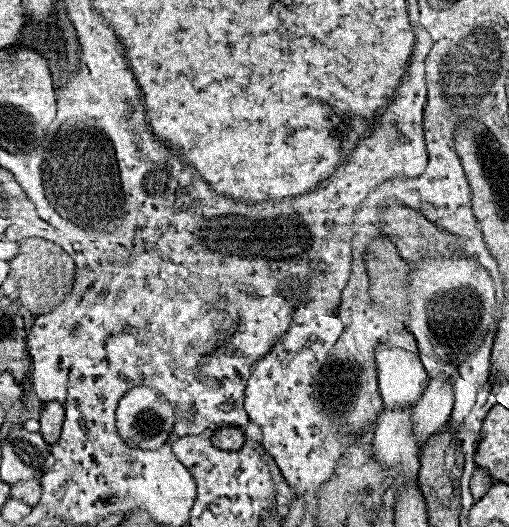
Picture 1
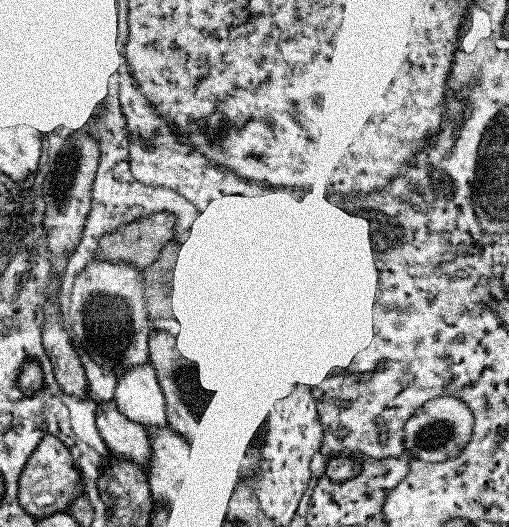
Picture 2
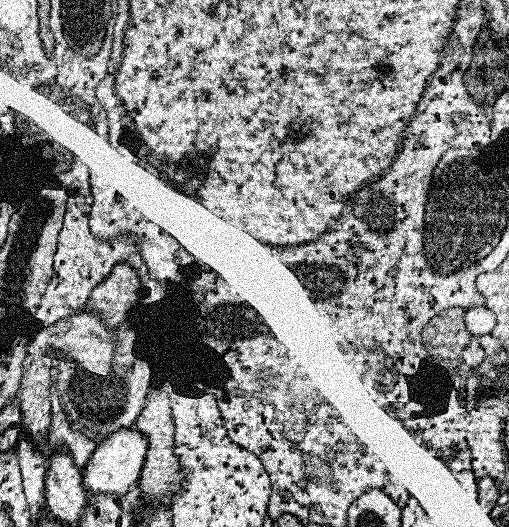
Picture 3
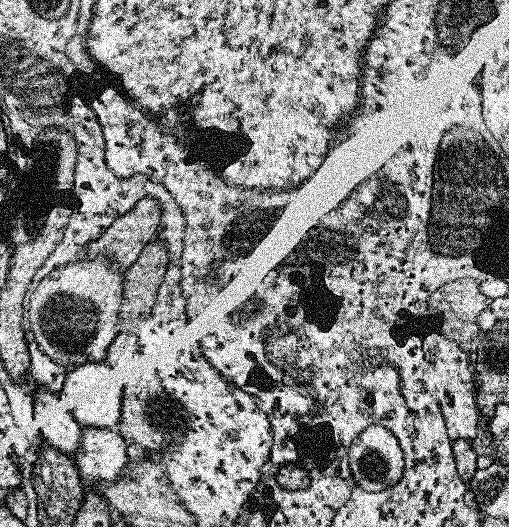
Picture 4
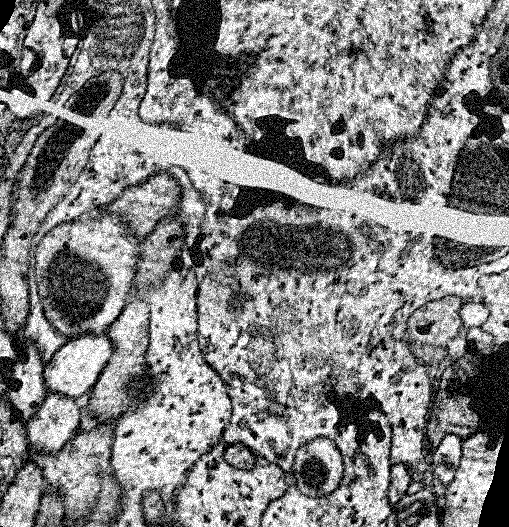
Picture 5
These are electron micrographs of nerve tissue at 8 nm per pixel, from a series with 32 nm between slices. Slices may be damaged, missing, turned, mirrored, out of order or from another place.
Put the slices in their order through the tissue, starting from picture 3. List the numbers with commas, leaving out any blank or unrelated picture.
3, 5, 4, 1, 2

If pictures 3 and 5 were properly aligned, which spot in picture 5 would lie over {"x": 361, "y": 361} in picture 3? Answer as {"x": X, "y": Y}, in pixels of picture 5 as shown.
{"x": 342, "y": 344}

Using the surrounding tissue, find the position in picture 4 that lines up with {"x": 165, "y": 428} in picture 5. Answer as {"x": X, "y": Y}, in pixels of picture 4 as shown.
{"x": 210, "y": 457}

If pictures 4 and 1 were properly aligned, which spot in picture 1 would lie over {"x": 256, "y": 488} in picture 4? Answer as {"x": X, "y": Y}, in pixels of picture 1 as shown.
{"x": 265, "y": 450}

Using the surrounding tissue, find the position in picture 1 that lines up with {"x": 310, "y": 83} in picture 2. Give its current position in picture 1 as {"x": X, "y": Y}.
{"x": 233, "y": 107}

